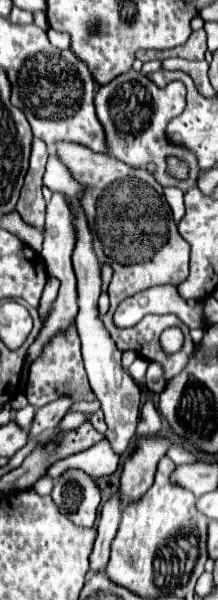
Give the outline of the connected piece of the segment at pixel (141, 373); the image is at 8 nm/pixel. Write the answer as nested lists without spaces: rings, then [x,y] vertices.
[[[137,357],[133,363],[131,363],[131,367],[129,367],[129,375],[141,385],[143,383],[143,379],[145,379],[145,369],[147,369],[147,365],[149,365],[149,361],[145,361],[143,357]]]

